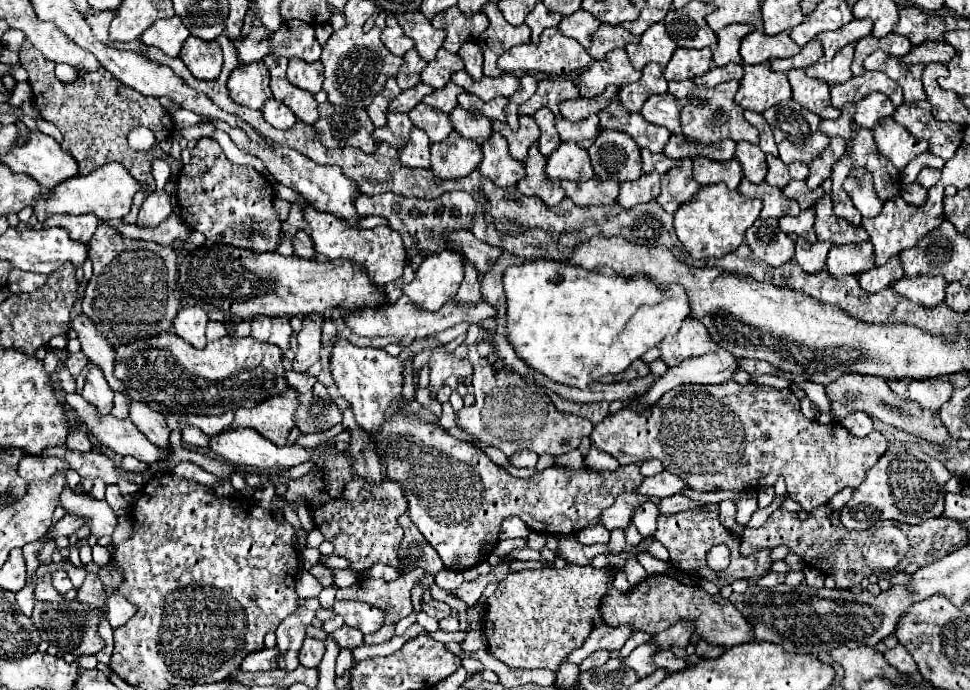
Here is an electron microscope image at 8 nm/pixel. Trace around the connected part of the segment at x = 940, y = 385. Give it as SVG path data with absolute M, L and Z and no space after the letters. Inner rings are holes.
M913 380L909 382L909 398L913 402L917 402L921 408L937 412L953 394L953 386L951 382L943 380L943 382L919 382Z

